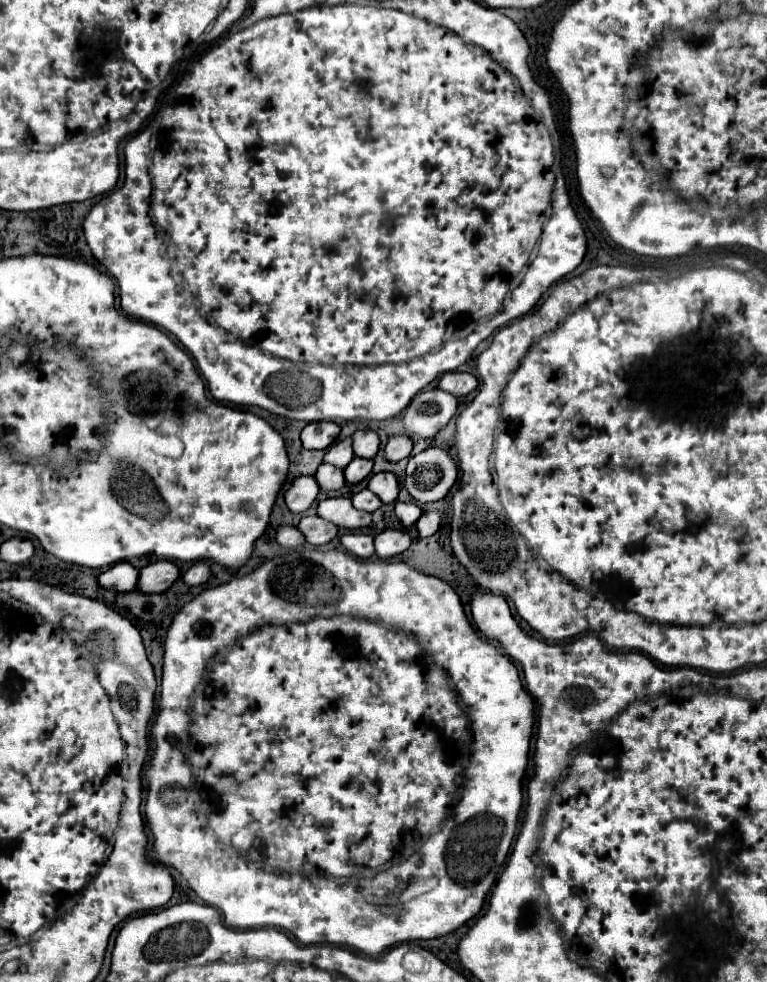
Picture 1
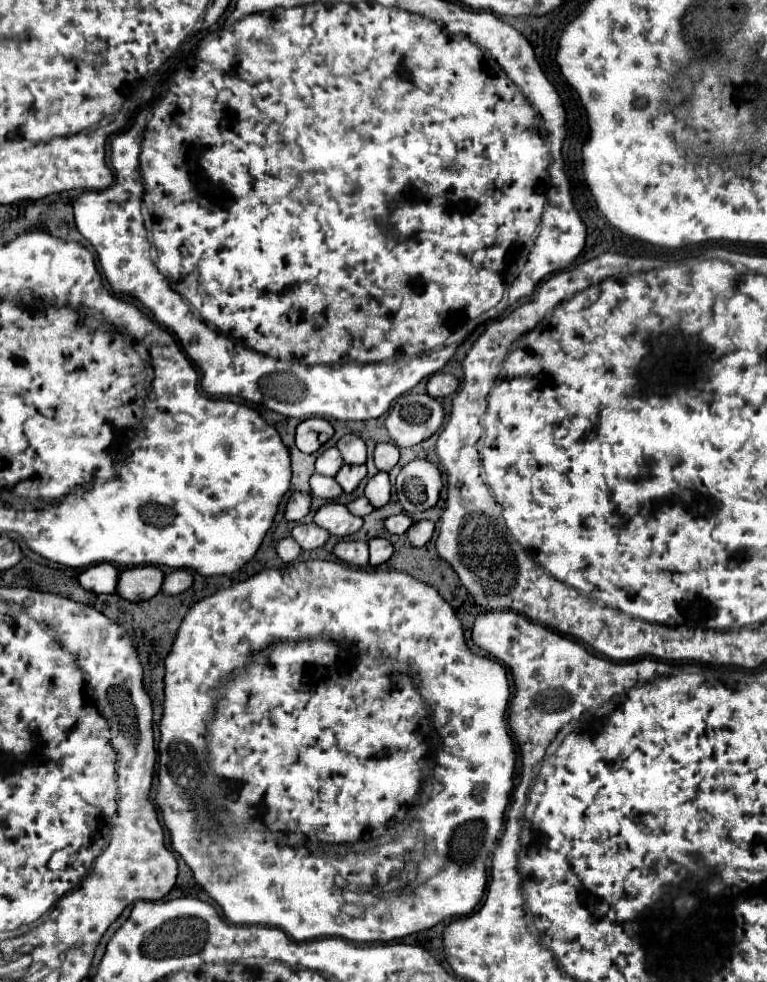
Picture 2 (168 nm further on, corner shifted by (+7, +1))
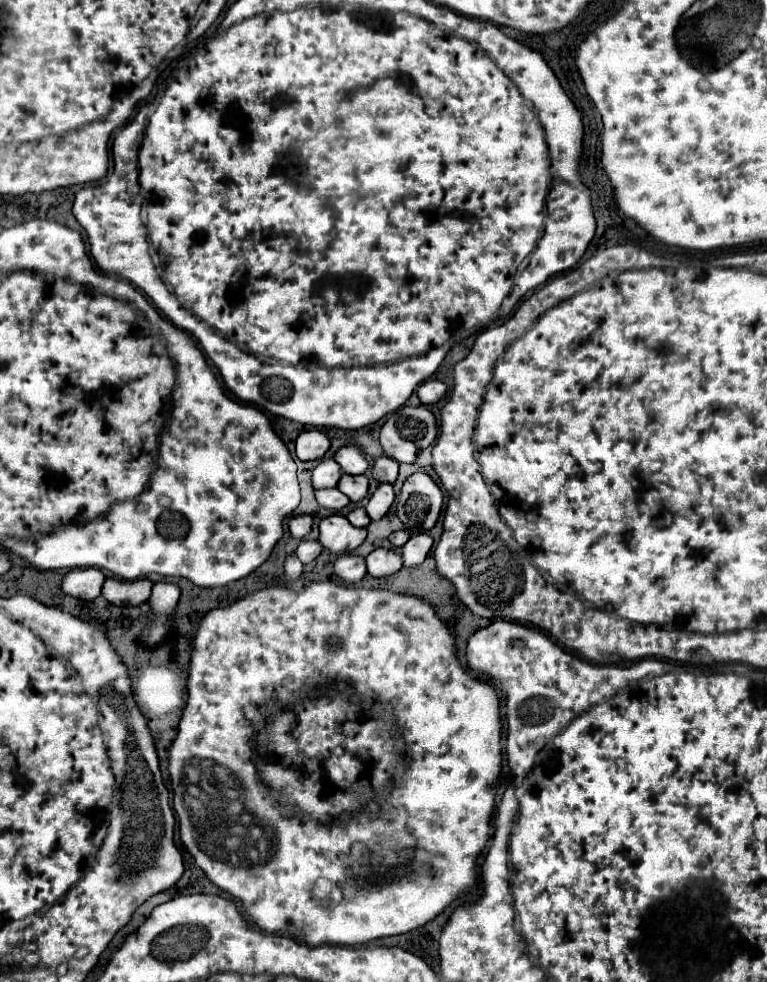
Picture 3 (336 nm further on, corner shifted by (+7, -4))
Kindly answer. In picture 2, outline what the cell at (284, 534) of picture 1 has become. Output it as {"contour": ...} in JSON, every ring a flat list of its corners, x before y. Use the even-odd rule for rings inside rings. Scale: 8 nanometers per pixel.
{"contour":[[289,536,289,538,283,538,283,540,277,544,277,554,279,554,279,558,281,558,285,564,293,564,293,562,299,558,301,548,299,548,299,544]]}

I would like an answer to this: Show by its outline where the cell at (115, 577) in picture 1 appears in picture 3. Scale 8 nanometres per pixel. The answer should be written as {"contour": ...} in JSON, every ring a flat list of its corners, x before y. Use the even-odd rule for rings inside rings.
{"contour":[[75,569,63,577,61,589,77,599,97,599,101,595,101,585,105,575,97,569]]}

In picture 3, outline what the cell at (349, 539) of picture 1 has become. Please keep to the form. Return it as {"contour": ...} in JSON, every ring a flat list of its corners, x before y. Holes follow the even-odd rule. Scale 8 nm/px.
{"contour":[[353,553,339,555,335,561,335,573,345,583,357,583,367,575,365,559,361,555,353,555]]}

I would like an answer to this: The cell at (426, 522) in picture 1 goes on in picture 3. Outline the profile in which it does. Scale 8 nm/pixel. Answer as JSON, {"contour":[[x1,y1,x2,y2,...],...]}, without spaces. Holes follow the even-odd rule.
{"contour":[[419,533,413,535,405,545,403,545,403,565,405,567,415,567,421,565,433,547,433,537,429,533]]}

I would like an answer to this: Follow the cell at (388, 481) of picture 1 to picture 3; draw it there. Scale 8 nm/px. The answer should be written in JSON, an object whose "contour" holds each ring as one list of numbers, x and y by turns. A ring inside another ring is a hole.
{"contour":[[381,483,381,485,377,487,377,491,371,495,371,499,369,499,367,507,365,507,367,513,369,513,369,517,371,517,371,519,381,519,381,517,389,511,393,499,395,499,395,495,393,495,393,485,391,485,391,483]]}

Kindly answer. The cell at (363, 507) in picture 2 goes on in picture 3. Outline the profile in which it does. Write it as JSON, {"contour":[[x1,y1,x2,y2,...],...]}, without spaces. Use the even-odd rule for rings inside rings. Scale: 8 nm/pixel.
{"contour":[[361,507,353,509,353,511,347,515,347,519,349,519,349,523,351,523,351,525,355,525,355,527,367,527,367,523,371,521,371,519,369,519,369,515,367,515,367,511,365,511,365,509,361,509]]}

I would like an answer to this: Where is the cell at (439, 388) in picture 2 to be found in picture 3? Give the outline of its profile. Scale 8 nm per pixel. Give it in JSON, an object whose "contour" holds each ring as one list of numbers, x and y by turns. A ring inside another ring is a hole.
{"contour":[[431,379,431,381,425,381,419,389,417,389,417,395,421,399,423,405,433,405,437,401,441,401,445,395,447,395,447,385,437,381,437,379]]}

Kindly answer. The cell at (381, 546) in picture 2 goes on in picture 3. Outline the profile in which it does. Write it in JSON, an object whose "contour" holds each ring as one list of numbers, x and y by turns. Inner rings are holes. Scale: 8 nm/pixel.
{"contour":[[375,549,367,555,367,573,373,577,387,577,401,569,403,559,391,549]]}

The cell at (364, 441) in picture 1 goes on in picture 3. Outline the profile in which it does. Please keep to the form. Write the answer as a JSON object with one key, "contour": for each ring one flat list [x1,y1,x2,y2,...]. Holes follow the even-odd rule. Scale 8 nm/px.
{"contour":[[341,447,337,453,335,453,335,461,341,465,343,473,349,473,349,475,361,475,367,471,367,461,365,457,361,455,361,451,357,447]]}

